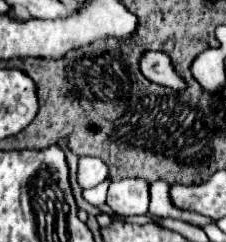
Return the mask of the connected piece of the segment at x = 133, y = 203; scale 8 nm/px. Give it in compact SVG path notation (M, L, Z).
M125 178L111 182L107 204L121 216L141 216L149 210L149 182L143 178Z

